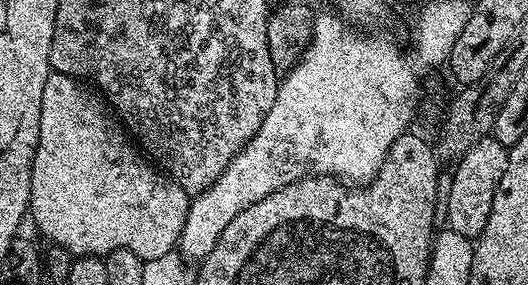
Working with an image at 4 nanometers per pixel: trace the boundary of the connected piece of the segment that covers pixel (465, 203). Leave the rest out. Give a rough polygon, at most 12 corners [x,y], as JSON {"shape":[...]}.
{"shape":[[484,135],[457,167],[445,223],[476,241],[509,148]]}

